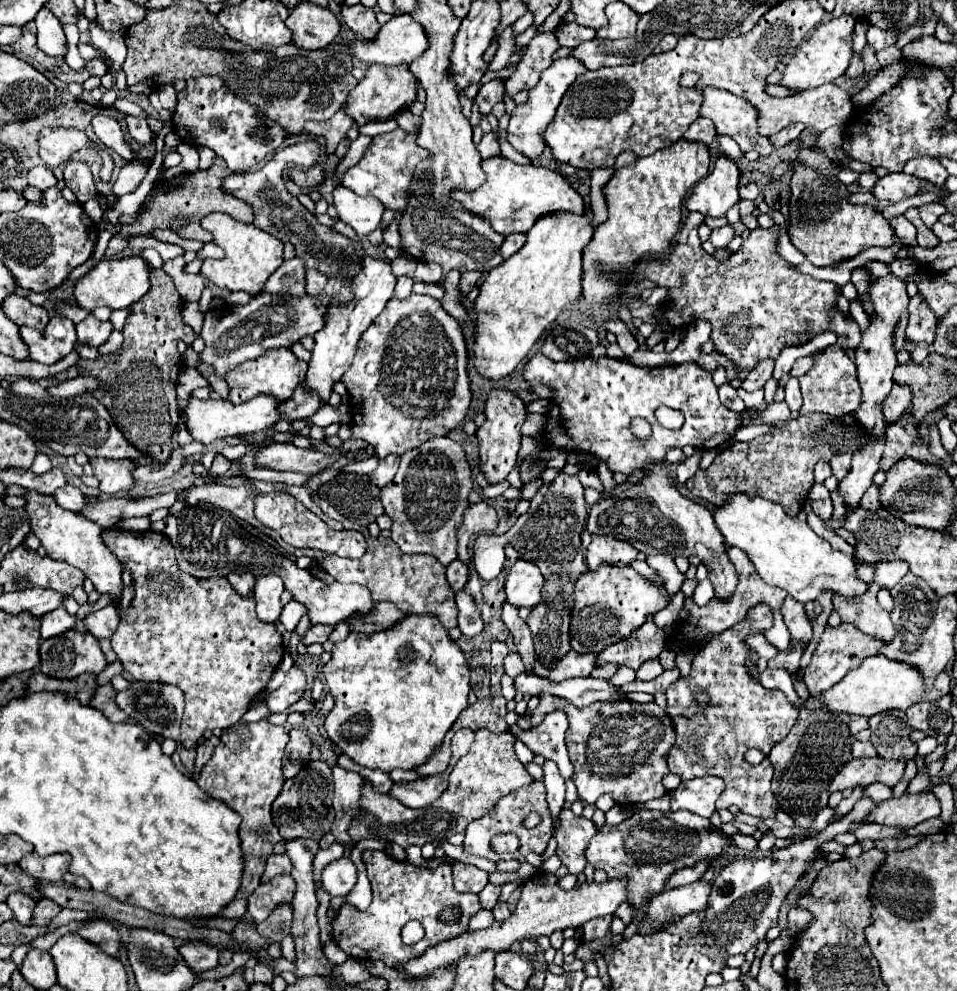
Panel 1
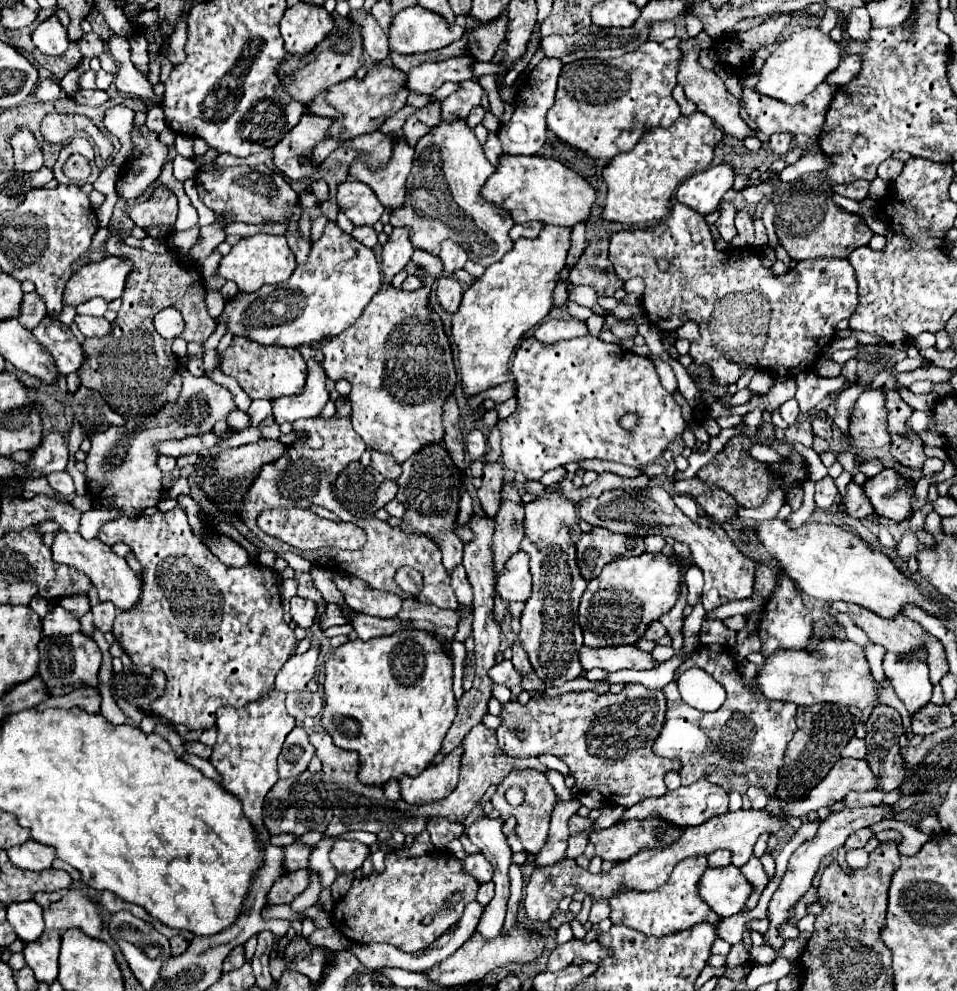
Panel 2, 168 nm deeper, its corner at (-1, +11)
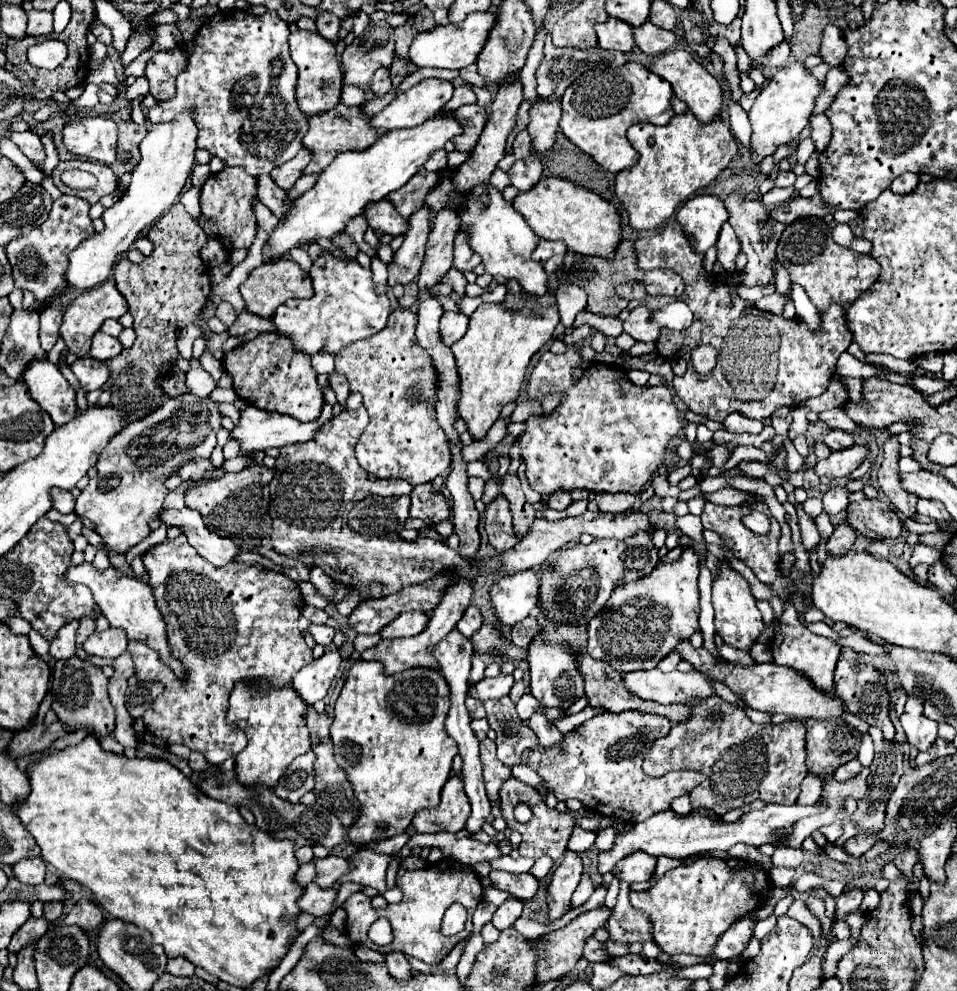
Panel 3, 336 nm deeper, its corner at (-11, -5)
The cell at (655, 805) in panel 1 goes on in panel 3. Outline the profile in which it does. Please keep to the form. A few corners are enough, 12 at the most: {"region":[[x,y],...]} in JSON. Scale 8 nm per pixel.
{"region":[[583,874],[571,898],[571,909],[582,906],[594,892],[592,880]]}

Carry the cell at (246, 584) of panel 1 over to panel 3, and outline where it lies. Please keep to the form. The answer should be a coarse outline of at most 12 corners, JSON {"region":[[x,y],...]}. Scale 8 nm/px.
{"region":[[193,508],[163,510],[167,526],[181,526],[187,540],[213,566],[235,562],[241,552],[217,536]]}

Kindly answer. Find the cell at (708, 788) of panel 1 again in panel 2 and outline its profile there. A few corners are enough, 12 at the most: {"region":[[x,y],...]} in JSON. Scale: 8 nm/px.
{"region":[[697,780],[627,808],[617,822],[657,816],[689,828],[727,812],[727,792]]}

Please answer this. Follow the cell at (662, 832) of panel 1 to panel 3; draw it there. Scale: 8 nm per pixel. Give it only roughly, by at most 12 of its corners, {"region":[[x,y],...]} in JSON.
{"region":[[635,852],[615,864],[613,876],[627,884],[647,882],[655,856]]}

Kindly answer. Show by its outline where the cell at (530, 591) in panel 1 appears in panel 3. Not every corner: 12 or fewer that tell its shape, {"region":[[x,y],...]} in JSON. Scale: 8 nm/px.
{"region":[[533,570],[491,586],[491,610],[503,626],[527,618],[539,602]]}

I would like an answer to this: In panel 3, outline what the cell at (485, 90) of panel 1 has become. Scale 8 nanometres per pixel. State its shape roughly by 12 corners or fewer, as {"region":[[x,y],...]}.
{"region":[[479,104],[455,112],[463,134],[453,140],[455,150],[467,152],[477,144],[487,122]]}

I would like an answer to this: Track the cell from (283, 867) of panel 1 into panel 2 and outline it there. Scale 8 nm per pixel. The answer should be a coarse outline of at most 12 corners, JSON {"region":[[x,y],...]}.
{"region":[[295,842],[285,848],[285,868],[301,870],[309,866],[313,848]]}

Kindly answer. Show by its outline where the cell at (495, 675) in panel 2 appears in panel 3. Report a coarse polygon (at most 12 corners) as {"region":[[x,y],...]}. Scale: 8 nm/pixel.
{"region":[[511,676],[483,678],[471,688],[471,696],[491,700],[509,696]]}

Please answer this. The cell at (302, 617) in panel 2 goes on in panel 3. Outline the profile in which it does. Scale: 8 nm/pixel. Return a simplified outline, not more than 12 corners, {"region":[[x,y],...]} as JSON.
{"region":[[311,624],[309,634],[317,644],[333,644],[335,630],[325,624]]}

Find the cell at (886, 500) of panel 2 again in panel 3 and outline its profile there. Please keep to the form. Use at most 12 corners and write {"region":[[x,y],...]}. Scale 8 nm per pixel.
{"region":[[879,498],[847,506],[847,520],[871,540],[899,538],[903,524]]}

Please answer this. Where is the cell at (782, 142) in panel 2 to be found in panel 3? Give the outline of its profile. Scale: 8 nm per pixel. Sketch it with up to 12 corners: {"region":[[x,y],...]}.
{"region":[[779,170],[775,186],[793,186],[797,176],[791,170]]}

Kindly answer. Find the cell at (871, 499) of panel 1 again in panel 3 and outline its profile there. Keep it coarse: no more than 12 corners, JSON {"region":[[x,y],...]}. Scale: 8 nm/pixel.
{"region":[[839,520],[827,542],[827,554],[847,554],[859,532]]}

